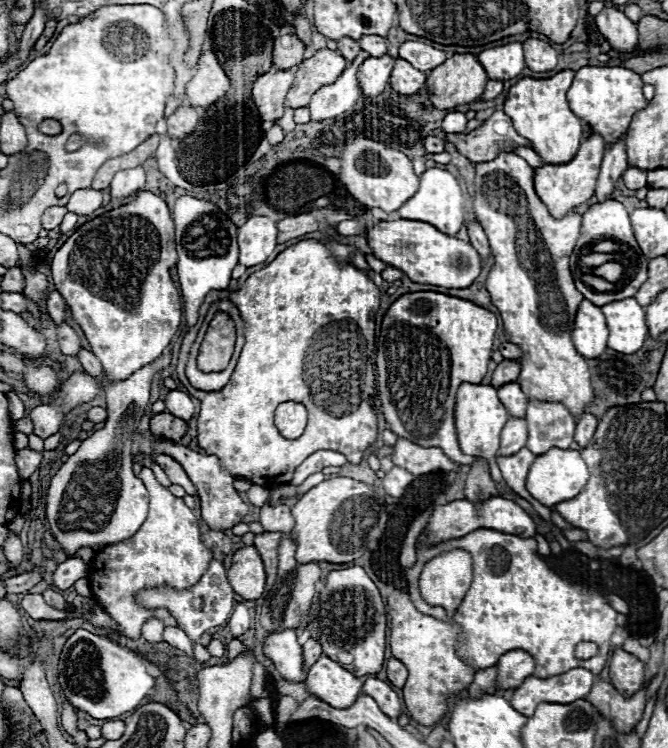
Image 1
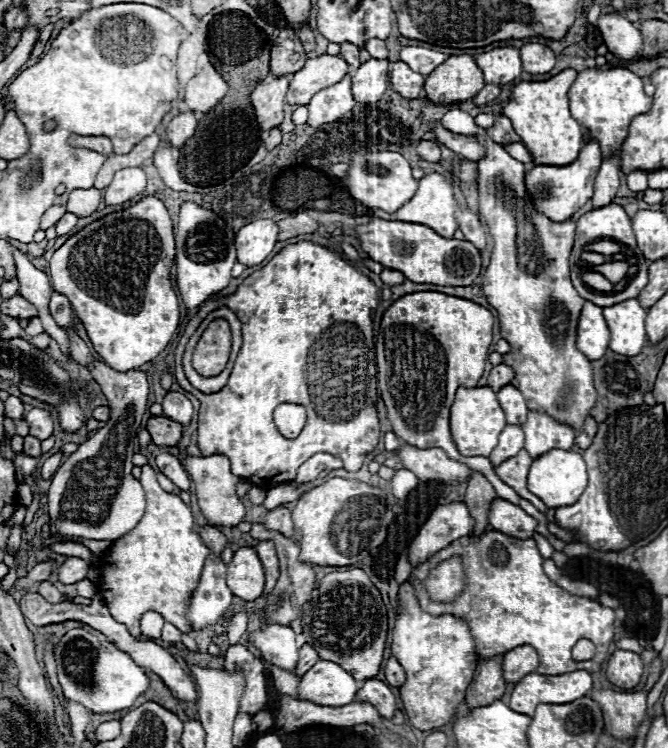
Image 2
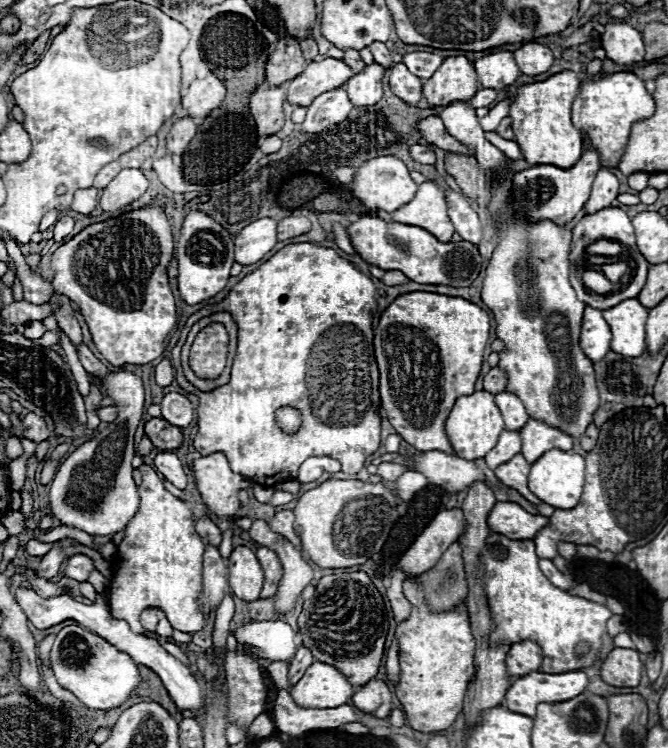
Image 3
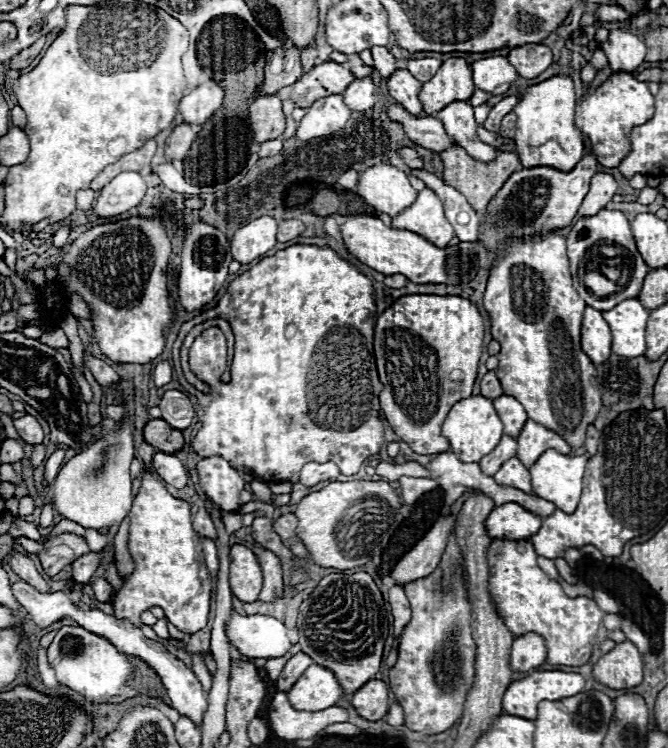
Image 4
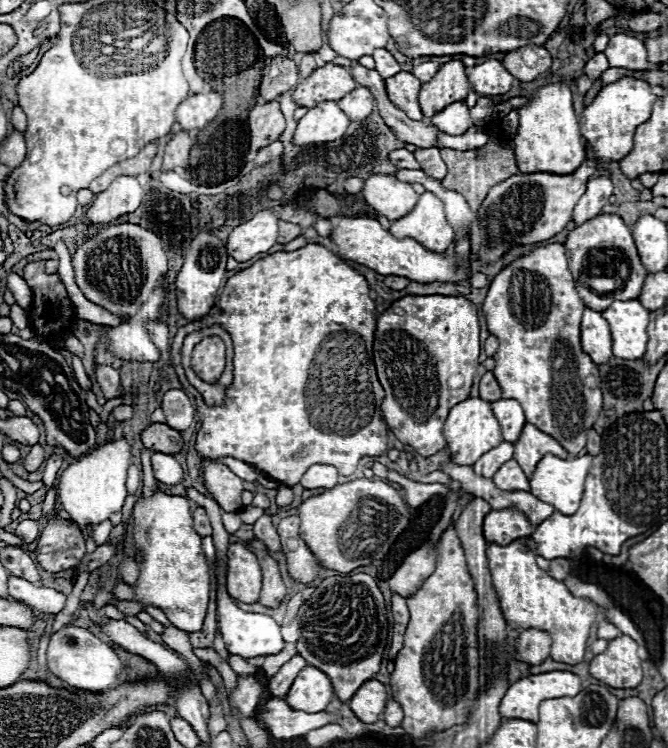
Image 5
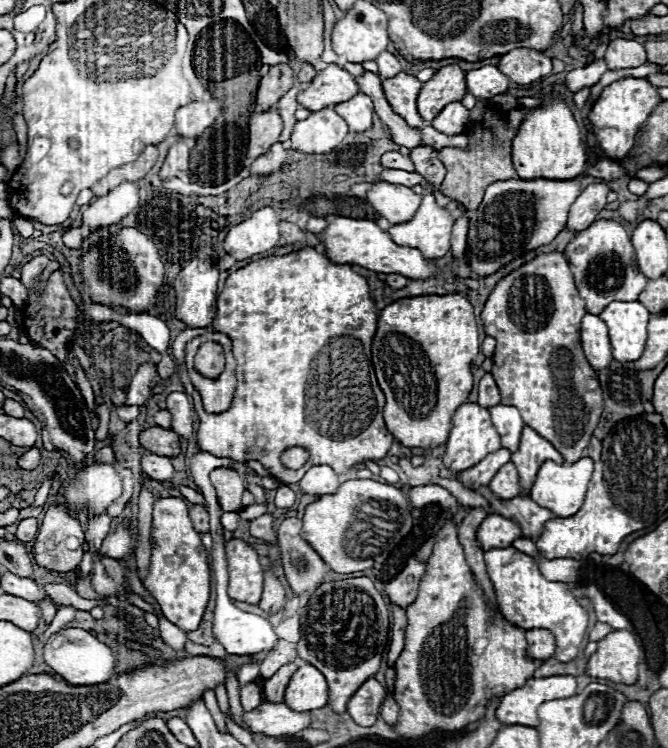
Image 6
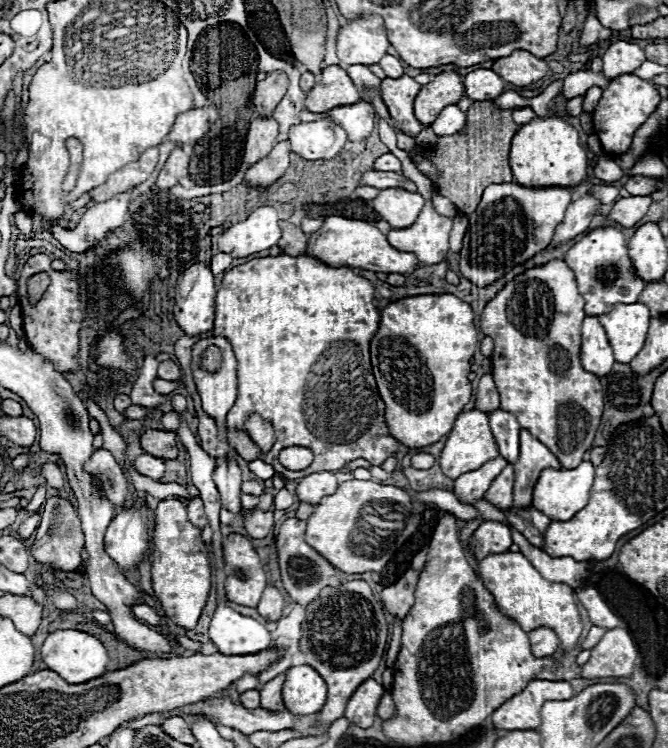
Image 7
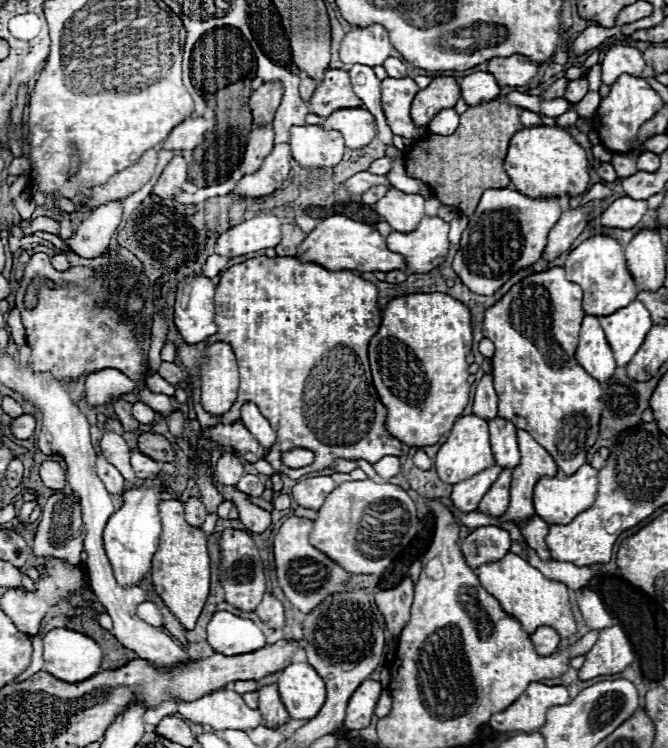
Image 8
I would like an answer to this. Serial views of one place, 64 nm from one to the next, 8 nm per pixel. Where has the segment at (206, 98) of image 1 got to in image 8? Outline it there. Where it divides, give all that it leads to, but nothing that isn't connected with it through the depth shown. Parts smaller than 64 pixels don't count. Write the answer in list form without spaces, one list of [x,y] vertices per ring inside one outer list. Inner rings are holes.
[[[214,114],[190,116],[170,132],[170,136],[164,140],[162,146],[168,150],[186,150],[186,148],[194,150],[212,128],[214,128]]]

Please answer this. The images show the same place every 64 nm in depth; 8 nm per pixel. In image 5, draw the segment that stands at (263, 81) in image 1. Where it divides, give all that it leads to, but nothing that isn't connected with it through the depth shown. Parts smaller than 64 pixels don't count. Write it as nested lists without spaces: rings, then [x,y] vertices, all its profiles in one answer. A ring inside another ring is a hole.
[[[278,100],[258,102],[250,110],[248,122],[250,122],[250,150],[254,150],[254,152],[268,146],[274,140],[278,140],[286,126]]]

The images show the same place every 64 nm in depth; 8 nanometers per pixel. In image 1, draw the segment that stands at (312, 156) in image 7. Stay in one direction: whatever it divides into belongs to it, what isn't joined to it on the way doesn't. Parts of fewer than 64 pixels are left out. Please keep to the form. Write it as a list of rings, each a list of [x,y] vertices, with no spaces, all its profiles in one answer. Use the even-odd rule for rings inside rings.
[[[364,50],[358,52],[358,58],[348,64],[342,76],[334,84],[322,86],[310,100],[308,108],[312,112],[312,120],[328,120],[348,112],[358,100],[360,84],[358,84],[358,66],[368,58]]]

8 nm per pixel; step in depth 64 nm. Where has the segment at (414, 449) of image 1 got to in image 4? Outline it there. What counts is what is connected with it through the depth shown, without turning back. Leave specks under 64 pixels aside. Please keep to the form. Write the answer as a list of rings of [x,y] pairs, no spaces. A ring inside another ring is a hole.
[[[452,452],[434,454],[434,458],[426,464],[426,470],[432,474],[434,480],[438,480],[438,484],[440,484],[442,490],[444,490],[444,502],[446,507],[442,509],[441,514],[443,516],[451,514],[450,507],[464,492],[472,492],[472,490],[482,490],[484,494],[488,494],[488,496],[494,500],[496,506],[502,506],[502,504],[506,504],[506,502],[518,502],[520,506],[524,506],[526,510],[530,510],[530,512],[534,512],[534,514],[538,514],[538,516],[542,516],[542,518],[550,516],[550,514],[556,510],[556,506],[554,506],[552,502],[546,502],[546,500],[536,498],[536,496],[528,496],[528,494],[524,494],[524,492],[520,492],[520,490],[516,490],[516,488],[510,488],[510,486],[500,486],[500,484],[496,484],[492,476],[482,474],[478,462],[466,464],[466,462],[458,460]]]

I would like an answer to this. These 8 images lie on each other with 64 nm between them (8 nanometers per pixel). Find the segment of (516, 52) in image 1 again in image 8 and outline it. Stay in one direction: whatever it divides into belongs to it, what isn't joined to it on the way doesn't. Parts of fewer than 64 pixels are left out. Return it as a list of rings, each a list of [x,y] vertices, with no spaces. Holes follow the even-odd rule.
[[[474,72],[470,76],[464,76],[460,88],[462,98],[468,102],[468,106],[476,106],[500,96],[500,86],[490,72]]]

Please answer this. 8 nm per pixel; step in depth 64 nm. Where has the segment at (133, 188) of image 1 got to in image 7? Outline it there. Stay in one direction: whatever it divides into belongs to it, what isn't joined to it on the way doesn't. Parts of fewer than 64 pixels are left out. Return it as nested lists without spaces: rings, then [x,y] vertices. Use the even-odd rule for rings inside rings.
[[[122,192],[122,194],[116,194],[114,198],[108,198],[106,202],[92,204],[84,212],[82,220],[74,230],[54,226],[54,224],[46,224],[46,228],[70,252],[86,252],[98,240],[102,240],[108,232],[124,224],[130,202],[132,202],[132,192]]]

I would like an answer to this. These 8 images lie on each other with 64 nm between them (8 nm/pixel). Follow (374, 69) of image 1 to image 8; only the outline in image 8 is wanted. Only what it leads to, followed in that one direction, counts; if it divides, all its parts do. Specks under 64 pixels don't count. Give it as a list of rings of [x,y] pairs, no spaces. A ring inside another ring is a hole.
[[[342,108],[342,110],[334,110],[326,122],[322,124],[324,128],[334,128],[338,132],[342,132],[344,136],[344,144],[348,148],[362,148],[366,146],[374,136],[376,136],[376,128],[374,128],[374,116],[366,110],[366,108]]]

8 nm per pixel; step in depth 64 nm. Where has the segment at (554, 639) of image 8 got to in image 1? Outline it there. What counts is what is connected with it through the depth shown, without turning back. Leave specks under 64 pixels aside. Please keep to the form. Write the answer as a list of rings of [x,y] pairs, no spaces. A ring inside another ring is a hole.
[[[512,650],[500,656],[496,670],[498,670],[498,676],[496,676],[498,688],[516,690],[522,684],[522,678],[534,672],[534,658],[524,650]]]

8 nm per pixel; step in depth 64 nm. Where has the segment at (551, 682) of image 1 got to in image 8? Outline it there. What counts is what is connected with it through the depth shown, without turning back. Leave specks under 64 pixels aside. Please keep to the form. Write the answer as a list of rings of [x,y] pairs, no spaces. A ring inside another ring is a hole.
[[[532,682],[516,702],[512,702],[506,710],[494,714],[490,718],[490,726],[496,732],[520,730],[532,732],[544,726],[546,710],[556,704],[566,704],[570,700],[566,686],[548,686],[542,682]]]

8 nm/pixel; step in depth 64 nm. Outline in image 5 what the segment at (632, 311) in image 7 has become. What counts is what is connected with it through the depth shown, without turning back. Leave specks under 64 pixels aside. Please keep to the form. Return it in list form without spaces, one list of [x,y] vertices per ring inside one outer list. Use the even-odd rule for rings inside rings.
[[[616,300],[602,316],[612,330],[612,352],[624,360],[638,360],[646,352],[648,314],[638,300]]]

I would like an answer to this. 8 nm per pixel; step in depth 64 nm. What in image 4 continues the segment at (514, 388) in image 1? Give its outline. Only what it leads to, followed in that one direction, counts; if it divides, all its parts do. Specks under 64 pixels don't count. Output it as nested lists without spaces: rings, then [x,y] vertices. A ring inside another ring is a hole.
[[[502,394],[502,396],[494,398],[494,408],[496,408],[496,412],[504,424],[504,432],[510,436],[518,436],[522,426],[528,420],[522,404],[516,398]]]

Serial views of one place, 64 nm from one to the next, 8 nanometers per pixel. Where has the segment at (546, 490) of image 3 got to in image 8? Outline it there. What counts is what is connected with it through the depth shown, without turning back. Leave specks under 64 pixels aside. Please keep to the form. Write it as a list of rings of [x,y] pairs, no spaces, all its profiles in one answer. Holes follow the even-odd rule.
[[[590,464],[580,466],[574,474],[564,476],[564,474],[556,474],[556,476],[542,476],[534,488],[534,508],[536,514],[546,520],[548,524],[568,524],[572,522],[580,512],[588,510],[594,502],[596,496],[596,474],[598,470],[592,468]]]

